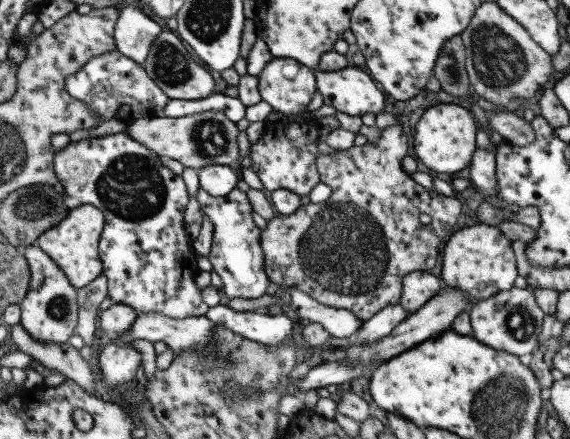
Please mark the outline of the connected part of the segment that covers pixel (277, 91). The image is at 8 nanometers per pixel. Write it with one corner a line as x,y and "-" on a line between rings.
272,57
256,78
262,101
284,117
305,112
316,91
315,71
291,58

